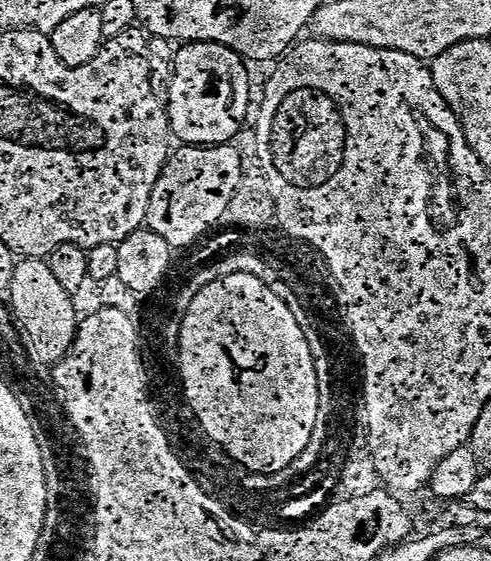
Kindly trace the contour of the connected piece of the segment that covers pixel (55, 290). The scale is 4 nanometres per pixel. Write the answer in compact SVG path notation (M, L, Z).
M24 258L19 262L12 272L10 307L20 332L32 332L32 348L36 348L36 352L60 352L60 348L70 351L78 325L74 296L54 278L47 259Z

